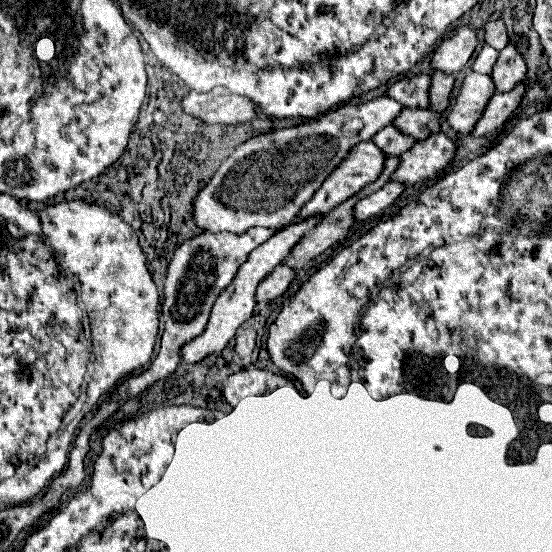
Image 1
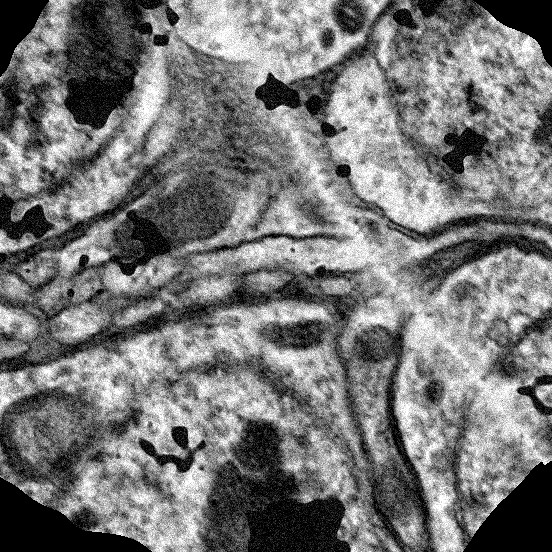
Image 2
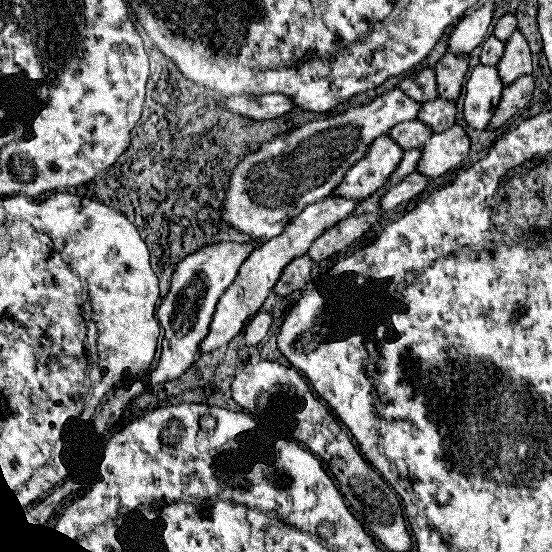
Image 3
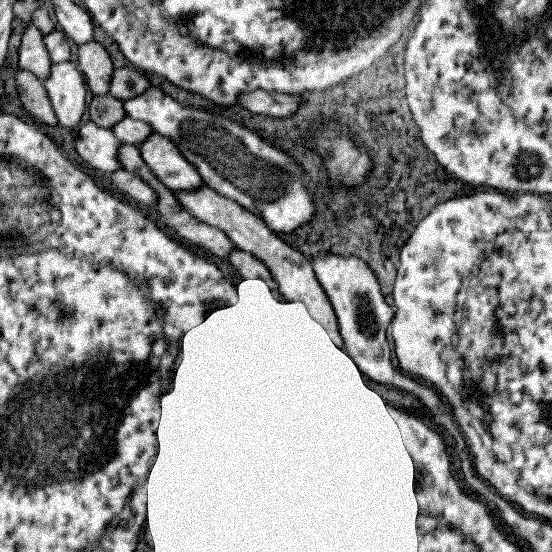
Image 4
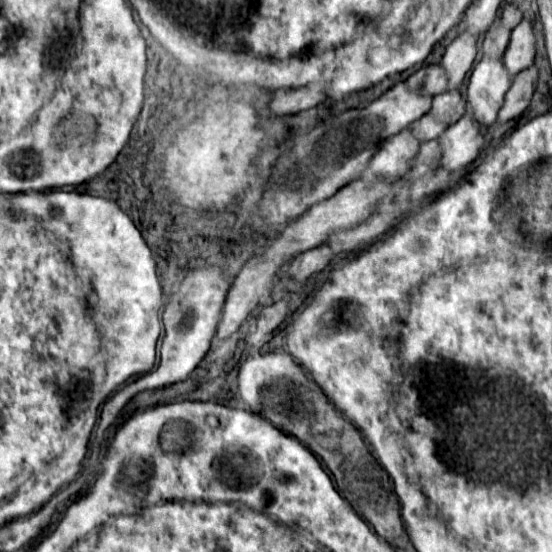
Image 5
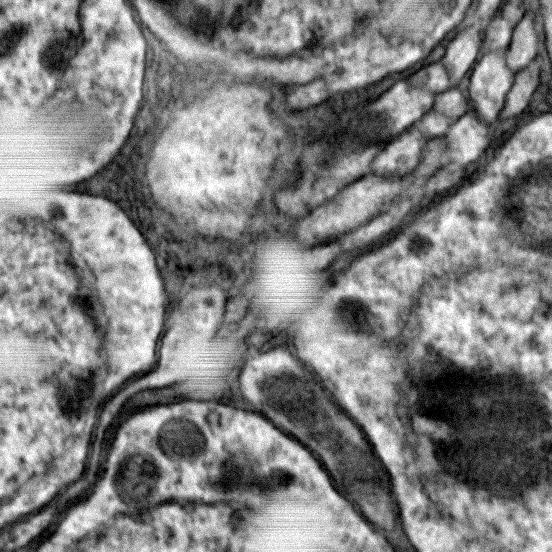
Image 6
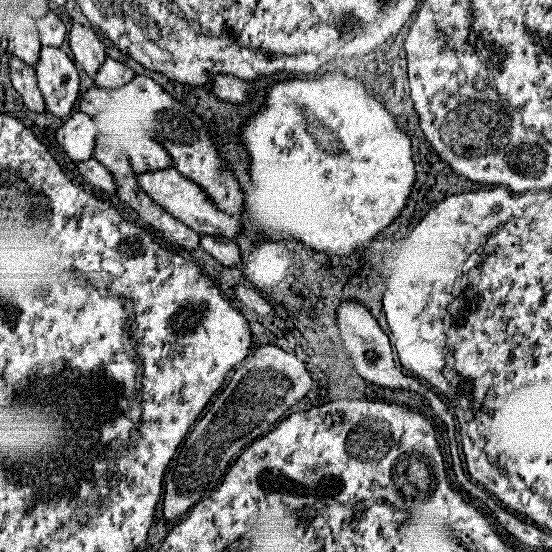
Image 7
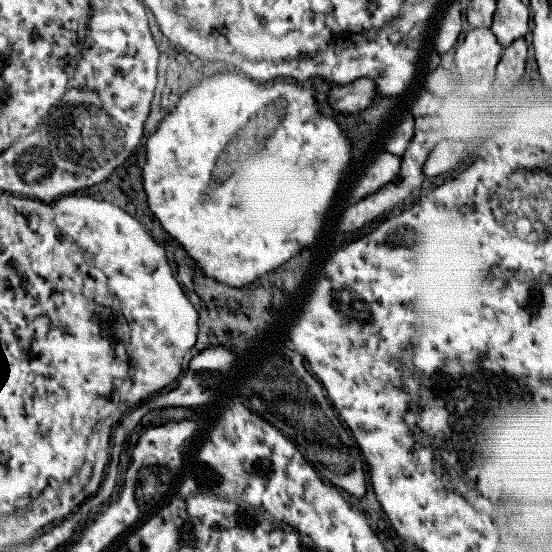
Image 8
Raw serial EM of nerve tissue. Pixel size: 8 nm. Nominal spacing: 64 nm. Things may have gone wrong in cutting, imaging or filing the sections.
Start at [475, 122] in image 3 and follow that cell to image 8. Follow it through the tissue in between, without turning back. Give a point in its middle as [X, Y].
[477, 61]

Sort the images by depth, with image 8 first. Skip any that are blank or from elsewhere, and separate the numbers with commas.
8, 7, 6, 5, 4, 3, 2, 1

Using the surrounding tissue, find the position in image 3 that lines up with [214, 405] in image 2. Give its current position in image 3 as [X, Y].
[418, 313]

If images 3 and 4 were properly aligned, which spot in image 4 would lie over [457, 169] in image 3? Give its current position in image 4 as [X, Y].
[94, 169]

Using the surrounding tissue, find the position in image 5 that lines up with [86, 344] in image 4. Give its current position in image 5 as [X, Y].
[465, 344]

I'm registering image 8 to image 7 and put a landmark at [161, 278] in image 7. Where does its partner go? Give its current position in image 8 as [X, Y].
[369, 264]

